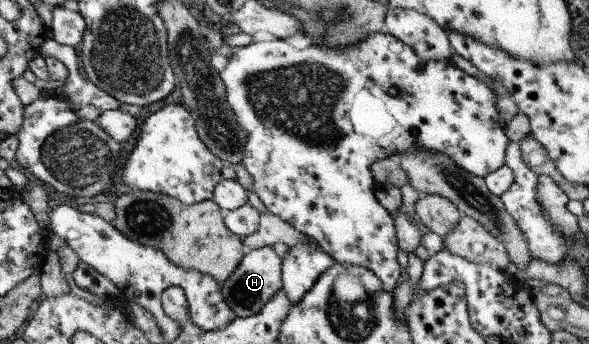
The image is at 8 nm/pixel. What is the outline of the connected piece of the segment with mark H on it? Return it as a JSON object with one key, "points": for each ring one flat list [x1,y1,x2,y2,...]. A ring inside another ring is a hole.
{"points":[[271,246,248,251,241,258,235,271,220,284,221,296,227,308,233,312,234,317,249,317,257,314,263,304,280,289,281,284,281,259]]}

